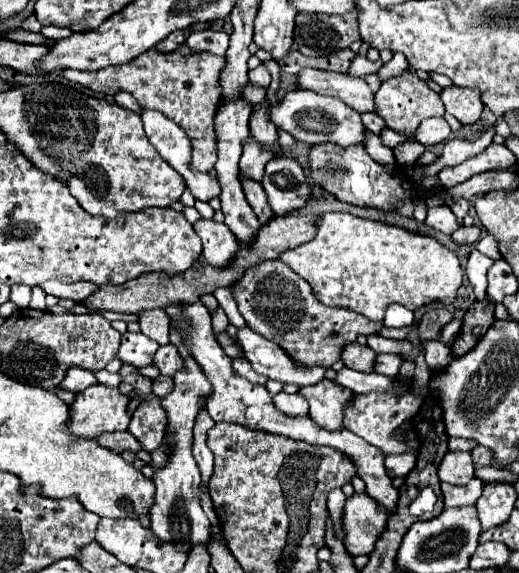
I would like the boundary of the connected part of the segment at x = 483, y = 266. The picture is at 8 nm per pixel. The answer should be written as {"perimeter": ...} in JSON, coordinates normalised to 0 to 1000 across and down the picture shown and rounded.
{"perimeter":[[[909,438],[906,442],[906,452],[898,459],[898,480],[913,501],[913,515],[917,515],[917,525],[933,525],[936,522],[936,476],[940,469],[948,466],[948,452],[929,445],[925,438]]]}

